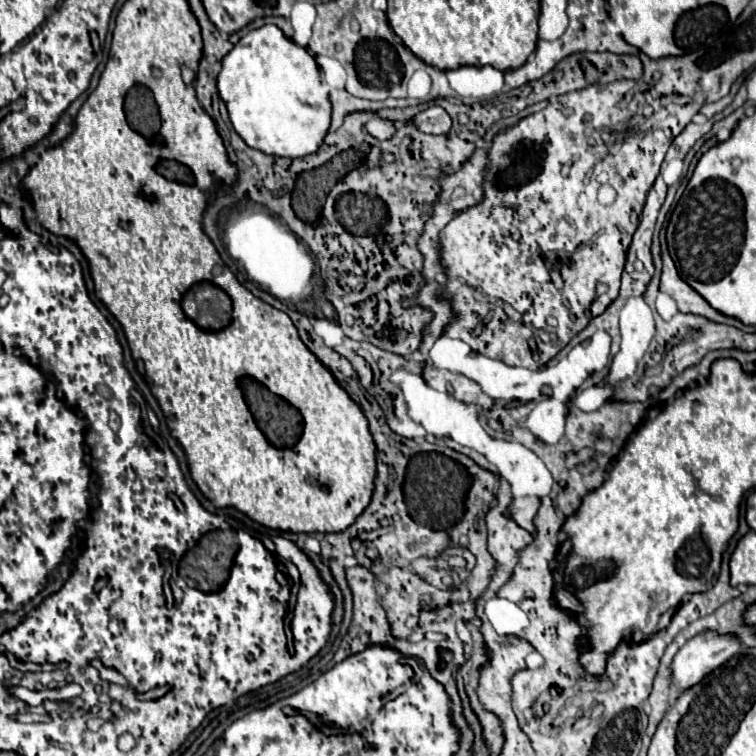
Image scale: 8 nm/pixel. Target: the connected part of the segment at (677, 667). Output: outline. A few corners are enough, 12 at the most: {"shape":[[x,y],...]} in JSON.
{"shape":[[712,631],[690,639],[670,665],[676,691],[698,685],[740,647]]}

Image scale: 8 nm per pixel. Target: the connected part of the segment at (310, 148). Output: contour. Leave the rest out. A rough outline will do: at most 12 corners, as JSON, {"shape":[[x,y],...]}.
{"shape":[[276,25],[222,59],[246,145],[316,153],[332,105],[312,53]]}

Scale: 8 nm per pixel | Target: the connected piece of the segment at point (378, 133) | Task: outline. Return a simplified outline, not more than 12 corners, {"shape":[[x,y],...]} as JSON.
{"shape":[[372,117],[366,131],[374,139],[390,139],[396,135],[394,121]]}

